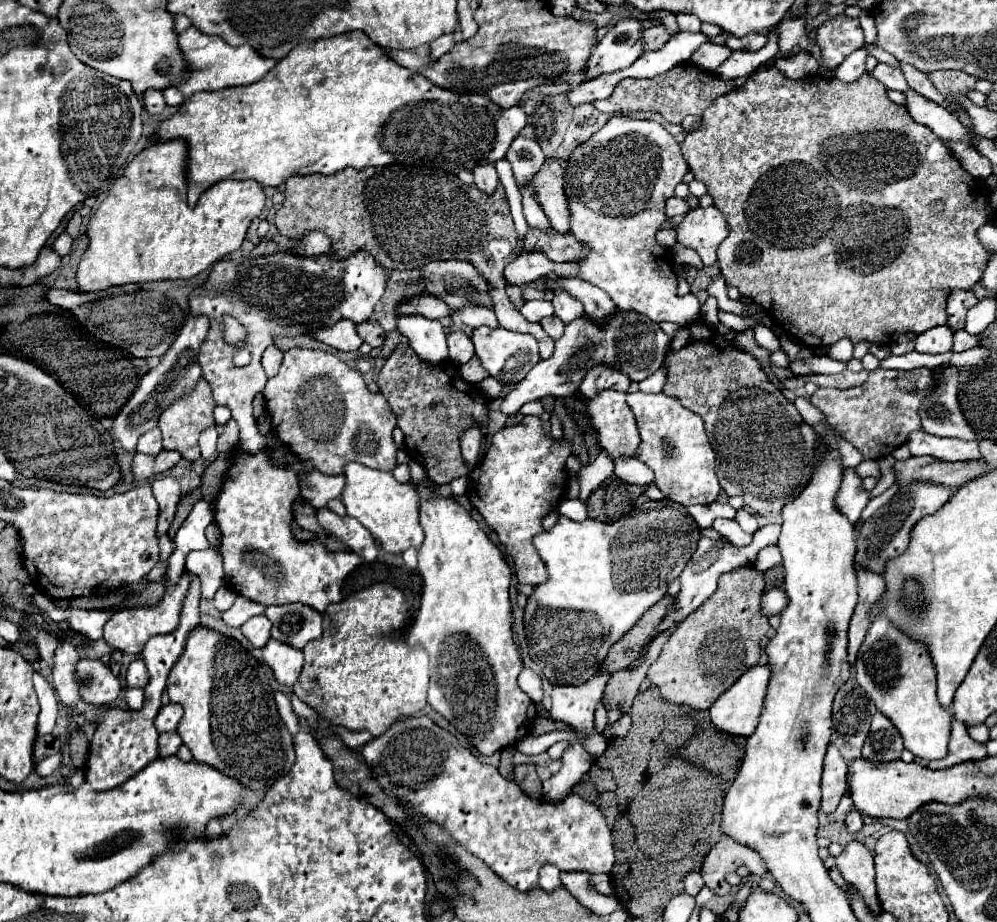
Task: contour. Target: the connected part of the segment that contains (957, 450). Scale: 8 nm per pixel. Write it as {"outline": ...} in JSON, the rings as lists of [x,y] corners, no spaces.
{"outline":[[[913,431],[907,439],[907,445],[911,449],[913,457],[929,455],[939,461],[975,461],[981,459],[979,453],[979,443],[977,439],[973,441],[963,441],[963,439],[947,439],[947,437],[937,437],[929,435],[925,431]]]}

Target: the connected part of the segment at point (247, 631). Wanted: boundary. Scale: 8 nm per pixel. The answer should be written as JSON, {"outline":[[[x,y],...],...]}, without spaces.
{"outline":[[[265,615],[251,617],[247,623],[241,625],[241,633],[249,639],[253,647],[263,647],[269,641],[271,633],[271,621]]]}

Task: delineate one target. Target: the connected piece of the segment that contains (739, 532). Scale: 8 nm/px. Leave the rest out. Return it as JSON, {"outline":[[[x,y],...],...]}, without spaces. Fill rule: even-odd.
{"outline":[[[715,519],[713,521],[713,529],[719,531],[725,539],[729,539],[735,547],[747,547],[751,543],[751,537],[749,533],[745,533],[737,521],[733,519]]]}

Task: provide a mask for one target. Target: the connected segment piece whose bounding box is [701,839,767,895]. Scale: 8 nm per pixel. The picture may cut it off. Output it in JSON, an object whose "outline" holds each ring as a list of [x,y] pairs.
{"outline":[[[721,839],[713,851],[707,855],[701,875],[705,879],[705,885],[715,895],[725,895],[731,887],[725,881],[725,875],[739,865],[745,865],[752,874],[762,875],[767,872],[761,857],[754,850],[745,845],[733,841],[733,839]]]}

